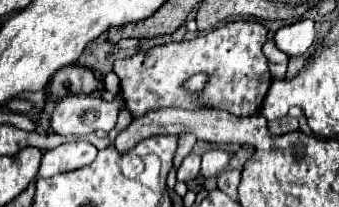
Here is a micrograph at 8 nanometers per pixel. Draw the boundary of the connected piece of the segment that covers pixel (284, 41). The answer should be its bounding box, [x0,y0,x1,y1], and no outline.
[274,20,316,56]

